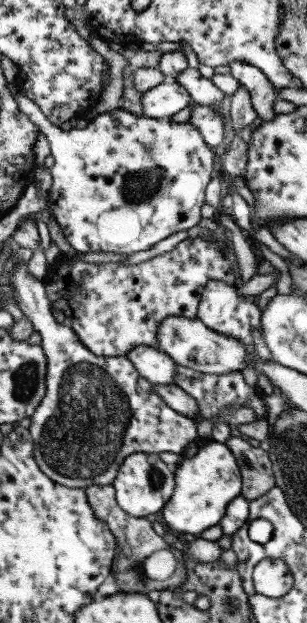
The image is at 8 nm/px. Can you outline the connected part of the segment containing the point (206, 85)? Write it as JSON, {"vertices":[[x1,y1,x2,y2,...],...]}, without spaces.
{"vertices":[[187,66,176,75,176,82,184,87,191,98,191,103,197,106,207,106,217,110,225,96,210,79,203,78,197,72,197,68]]}

